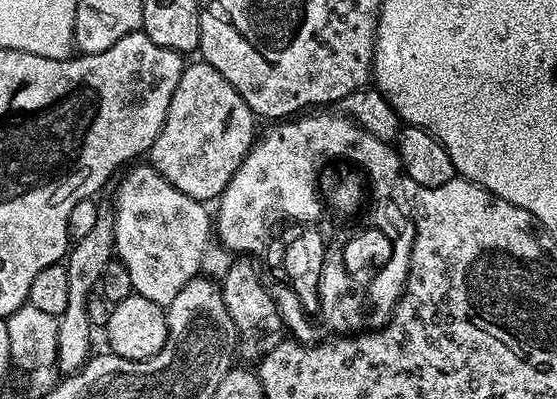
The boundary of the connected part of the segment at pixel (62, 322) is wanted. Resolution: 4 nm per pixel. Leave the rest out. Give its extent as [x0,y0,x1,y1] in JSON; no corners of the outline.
[56,205,115,376]

